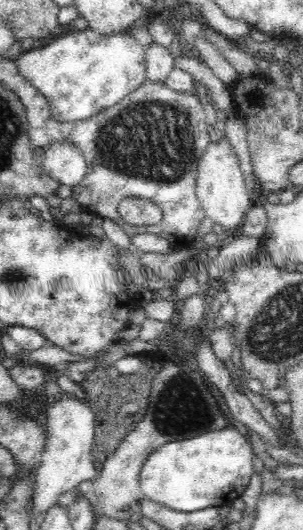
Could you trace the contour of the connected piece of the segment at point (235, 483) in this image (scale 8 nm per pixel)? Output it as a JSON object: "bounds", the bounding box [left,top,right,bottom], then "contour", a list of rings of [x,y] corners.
{"bounds":[140,426,253,513],"contour":[[[227,426],[227,429],[207,431],[197,437],[165,443],[150,453],[140,473],[140,493],[144,499],[182,513],[192,513],[209,507],[231,507],[236,502],[240,502],[241,495],[249,486],[253,474],[251,444],[238,430]]]}

